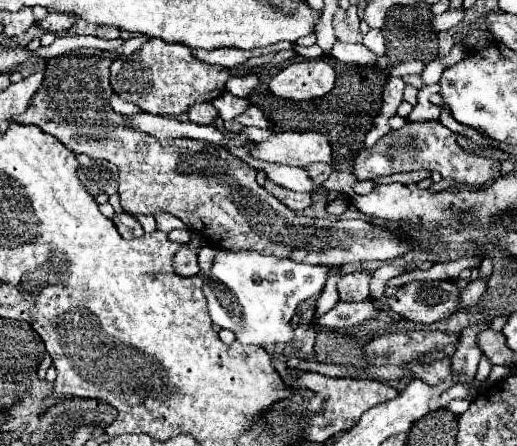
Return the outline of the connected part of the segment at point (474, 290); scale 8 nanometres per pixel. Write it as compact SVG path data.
M476 279L476 281L472 281L472 283L468 283L466 285L466 289L462 291L462 295L460 295L460 301L462 301L462 311L466 311L468 307L472 307L472 305L476 305L478 303L478 299L484 295L484 291L488 289L488 279Z

